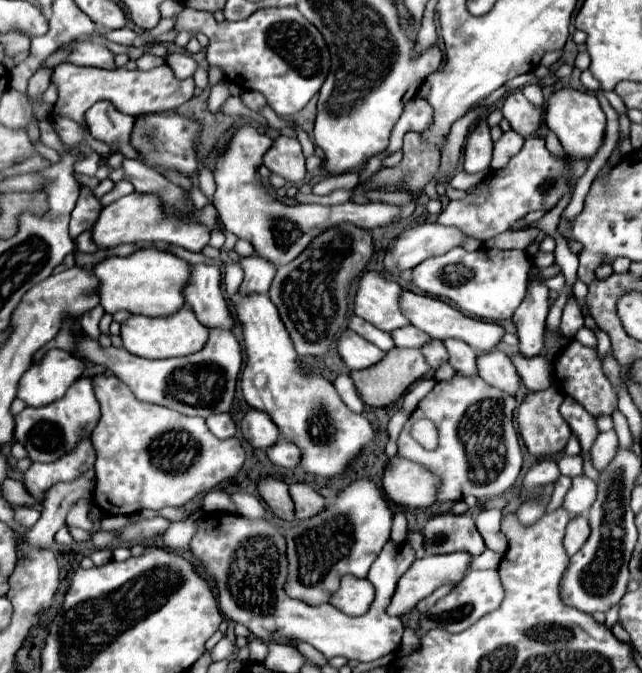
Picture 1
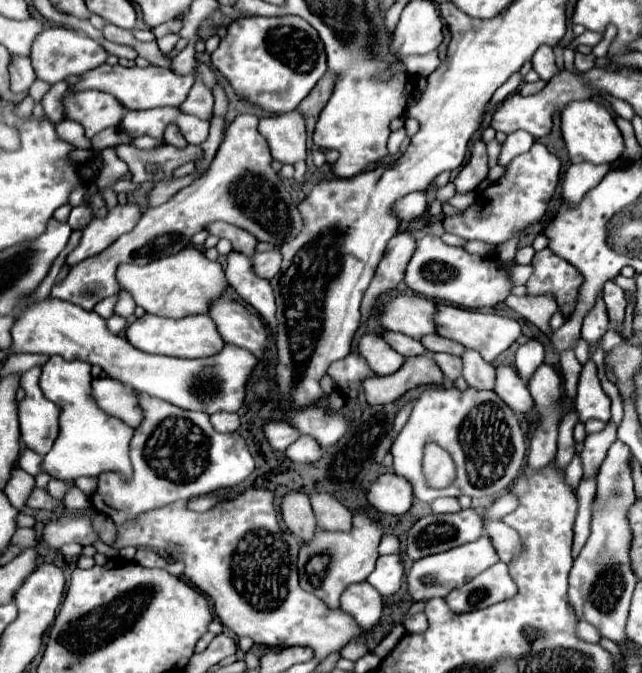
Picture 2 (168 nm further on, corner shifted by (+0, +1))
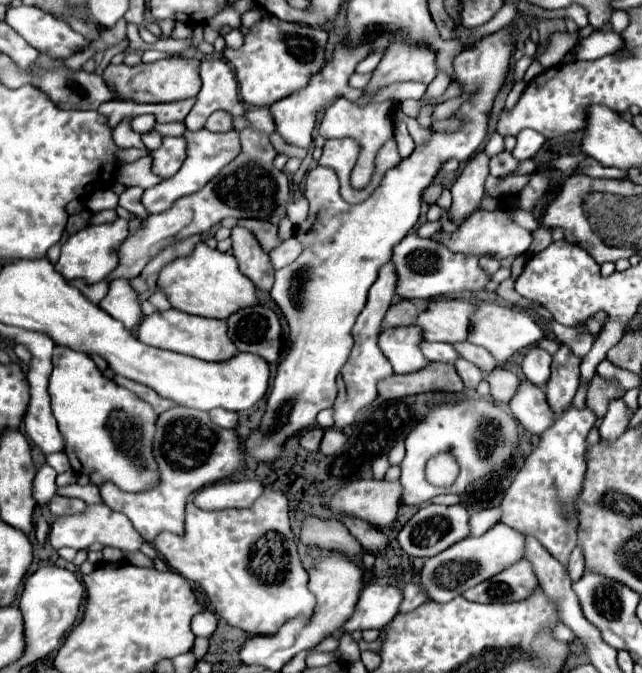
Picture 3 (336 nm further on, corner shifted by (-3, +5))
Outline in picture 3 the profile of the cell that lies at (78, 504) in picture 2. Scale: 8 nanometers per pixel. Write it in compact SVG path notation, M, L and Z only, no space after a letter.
M56 452L56 454L50 454L46 456L46 464L50 464L58 474L60 472L66 472L70 470L70 464L68 464L68 456L64 452Z

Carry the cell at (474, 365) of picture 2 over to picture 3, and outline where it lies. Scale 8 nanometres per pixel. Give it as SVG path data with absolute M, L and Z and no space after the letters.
M496 368L492 374L486 376L486 380L490 382L492 398L502 404L508 404L520 386L518 376L512 374L510 370L504 370L504 368Z

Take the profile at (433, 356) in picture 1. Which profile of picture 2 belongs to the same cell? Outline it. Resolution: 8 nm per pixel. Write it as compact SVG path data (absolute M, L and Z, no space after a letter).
M437 352L437 354L431 354L431 358L437 362L437 366L441 368L441 372L445 374L445 378L449 382L453 382L457 376L461 376L461 358L459 356Z

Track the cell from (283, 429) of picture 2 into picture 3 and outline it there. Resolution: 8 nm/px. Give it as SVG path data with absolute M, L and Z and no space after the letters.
M310 428L306 432L302 432L302 440L300 440L300 446L310 450L310 452L318 452L318 446L320 446L320 440L324 436L324 430L322 428Z

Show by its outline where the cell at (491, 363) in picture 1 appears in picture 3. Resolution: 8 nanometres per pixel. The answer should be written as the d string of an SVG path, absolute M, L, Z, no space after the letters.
M522 382L520 390L516 396L510 400L510 412L514 418L530 432L536 436L542 436L552 424L554 424L554 414L552 408L546 400L546 392L534 386L532 382Z

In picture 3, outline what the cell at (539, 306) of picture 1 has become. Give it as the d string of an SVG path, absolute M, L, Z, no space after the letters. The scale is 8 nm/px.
M538 346L530 348L524 358L524 364L522 364L526 380L536 386L544 386L550 378L550 364L552 364L552 356L546 350L542 350Z

